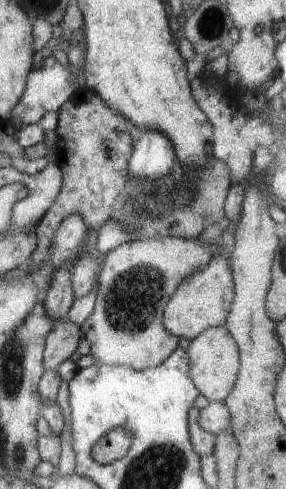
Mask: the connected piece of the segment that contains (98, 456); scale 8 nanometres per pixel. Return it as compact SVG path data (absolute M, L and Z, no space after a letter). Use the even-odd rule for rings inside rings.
M124 426L114 427L92 447L91 457L98 464L112 464L129 452L131 440L133 440L133 434L129 434L129 430L125 430Z

